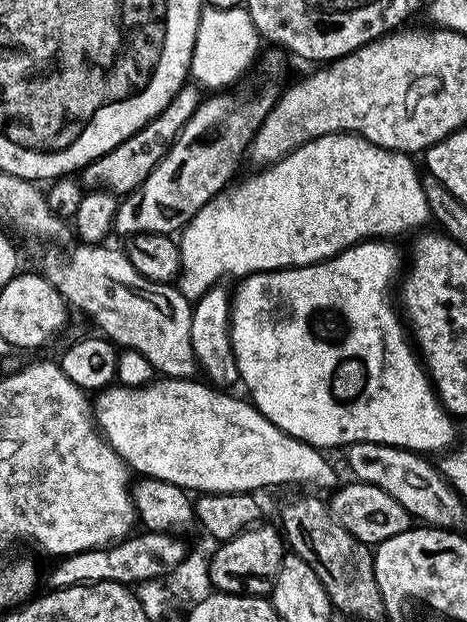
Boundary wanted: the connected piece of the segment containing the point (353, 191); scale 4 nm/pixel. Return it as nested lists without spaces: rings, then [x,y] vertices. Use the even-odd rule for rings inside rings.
[[[336,132],[330,136],[320,136],[314,140],[309,140],[303,146],[299,146],[291,154],[287,154],[279,162],[262,167],[254,176],[246,178],[242,184],[234,183],[232,187],[224,192],[220,192],[214,200],[207,202],[203,210],[199,210],[191,218],[191,222],[186,224],[179,233],[179,243],[181,245],[181,274],[177,277],[175,284],[180,288],[181,293],[191,302],[199,301],[207,290],[218,287],[228,276],[237,276],[244,278],[255,274],[256,272],[274,272],[280,268],[301,268],[305,264],[320,264],[330,260],[332,256],[337,256],[345,248],[352,244],[359,244],[362,240],[376,240],[378,238],[397,238],[404,232],[412,233],[414,231],[413,223],[418,220],[419,223],[428,225],[431,217],[427,202],[416,195],[405,197],[401,192],[420,193],[422,173],[417,172],[413,165],[414,157],[403,152],[390,152],[387,148],[381,148],[361,136],[354,136],[348,132]]]

